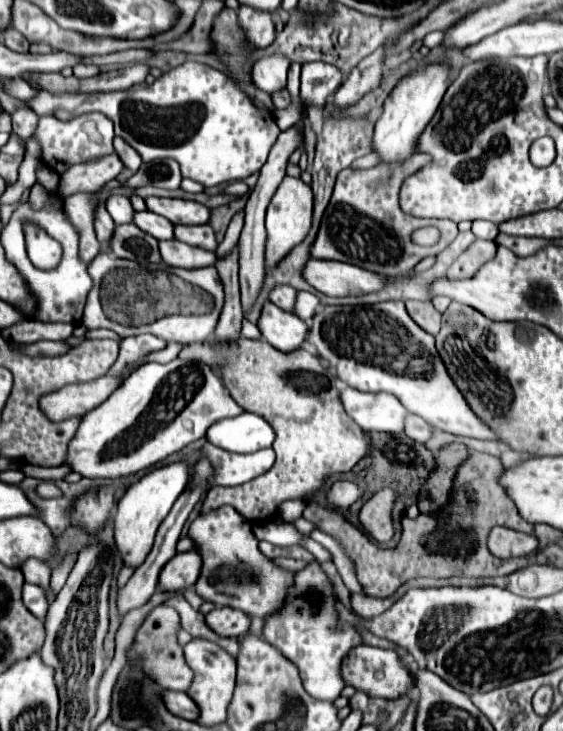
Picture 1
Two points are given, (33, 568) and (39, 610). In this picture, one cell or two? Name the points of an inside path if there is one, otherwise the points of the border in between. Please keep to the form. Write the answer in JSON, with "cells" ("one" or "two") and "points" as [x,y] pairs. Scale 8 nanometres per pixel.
{"cells":"two","points":[[25,582],[33,583],[34,585],[41,585],[46,590],[46,595],[49,602]]}

